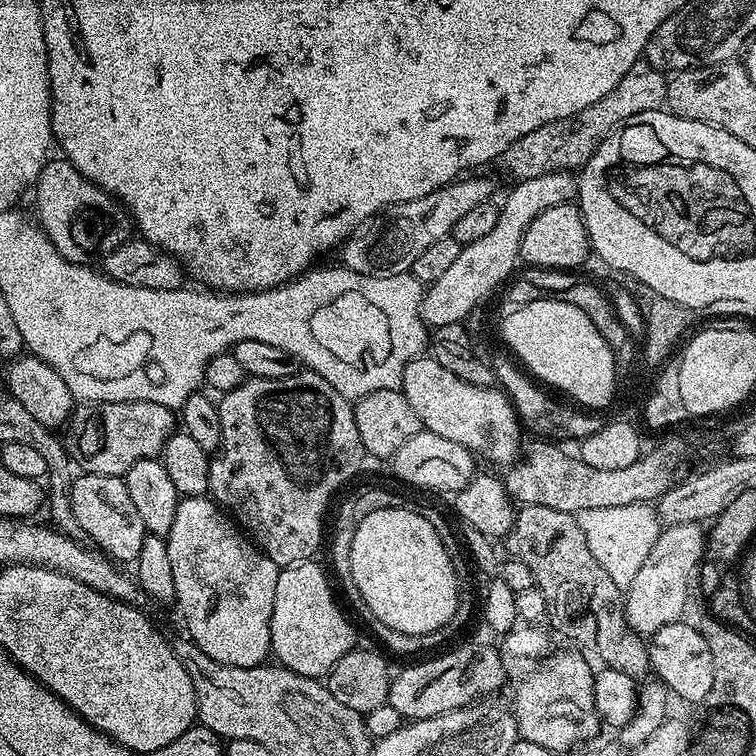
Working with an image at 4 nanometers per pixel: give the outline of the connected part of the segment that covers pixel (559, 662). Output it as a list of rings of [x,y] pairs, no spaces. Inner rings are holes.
[[[579,651],[572,652],[556,652],[543,661],[544,664],[520,689],[516,692],[516,708],[514,707],[514,715],[516,717],[516,731],[521,737],[530,742],[534,742],[538,746],[546,746],[546,750],[554,750],[558,754],[568,752],[572,747],[583,745],[585,742],[591,741],[592,736],[599,728],[602,728],[602,721],[596,714],[594,706],[594,668],[587,664],[589,661],[585,659]]]

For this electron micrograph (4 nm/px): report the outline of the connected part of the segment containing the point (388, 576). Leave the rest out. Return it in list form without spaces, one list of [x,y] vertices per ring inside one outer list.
[[[408,506],[375,510],[363,518],[354,533],[350,550],[350,570],[354,574],[354,586],[359,599],[373,612],[379,622],[403,634],[430,635],[447,629],[452,624],[456,607],[459,605],[459,582],[454,566],[442,538],[422,516],[419,510],[411,512]]]

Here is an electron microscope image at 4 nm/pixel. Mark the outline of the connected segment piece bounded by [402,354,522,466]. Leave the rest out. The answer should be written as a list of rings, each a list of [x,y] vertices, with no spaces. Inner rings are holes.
[[[421,354],[406,366],[402,391],[427,431],[442,434],[442,438],[450,438],[450,442],[458,442],[474,454],[484,455],[503,466],[515,464],[521,455],[520,417],[499,387],[479,388],[462,382],[458,374],[450,374],[450,370],[433,360],[431,355]]]

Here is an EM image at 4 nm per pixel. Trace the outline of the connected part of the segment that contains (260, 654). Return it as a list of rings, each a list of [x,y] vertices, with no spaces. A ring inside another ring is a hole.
[[[207,495],[181,499],[166,539],[170,566],[174,566],[176,604],[184,615],[187,635],[214,662],[231,668],[261,667],[272,651],[270,618],[278,565]]]

